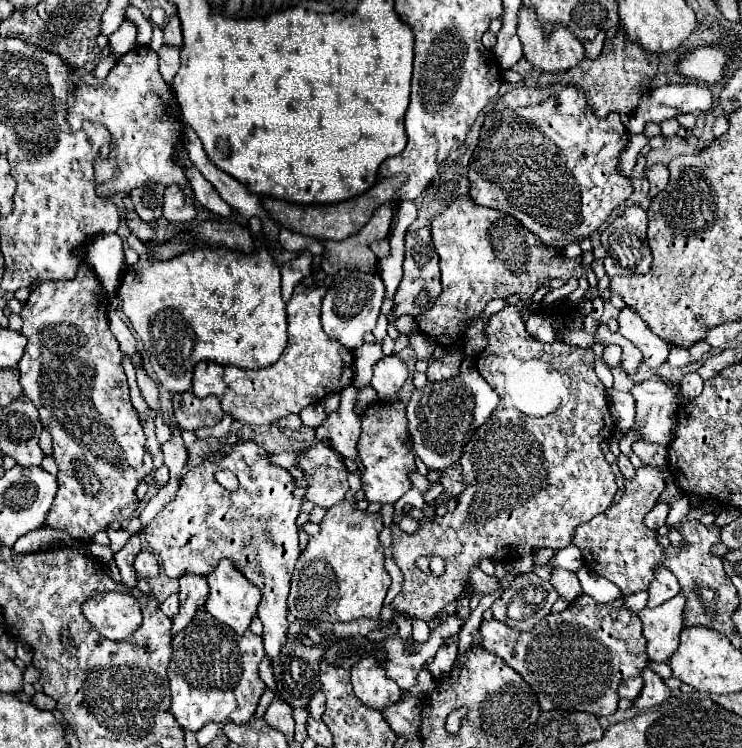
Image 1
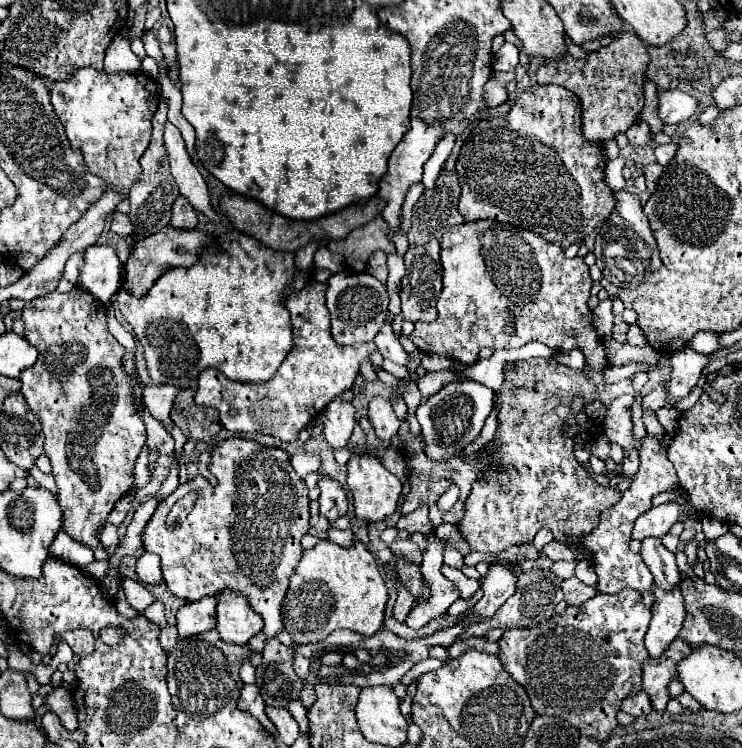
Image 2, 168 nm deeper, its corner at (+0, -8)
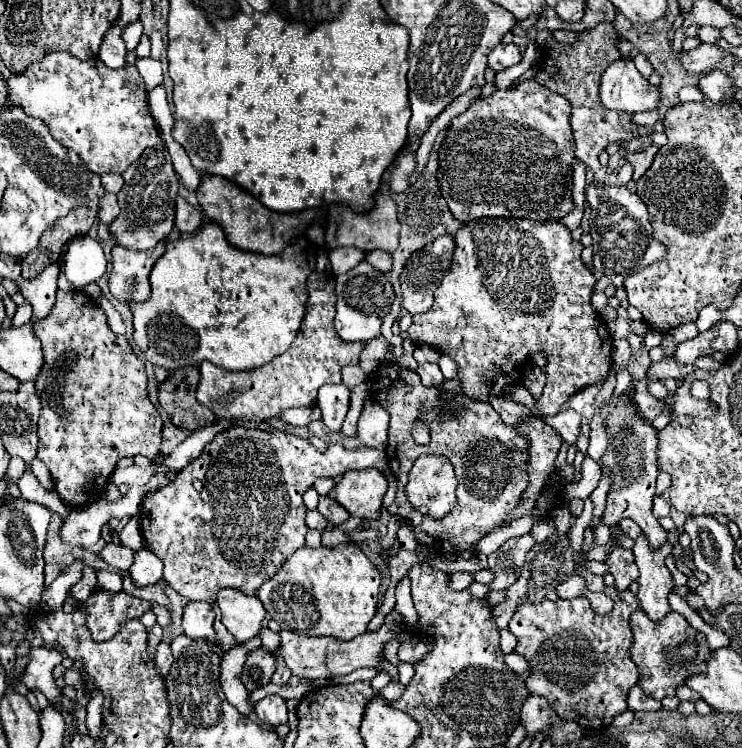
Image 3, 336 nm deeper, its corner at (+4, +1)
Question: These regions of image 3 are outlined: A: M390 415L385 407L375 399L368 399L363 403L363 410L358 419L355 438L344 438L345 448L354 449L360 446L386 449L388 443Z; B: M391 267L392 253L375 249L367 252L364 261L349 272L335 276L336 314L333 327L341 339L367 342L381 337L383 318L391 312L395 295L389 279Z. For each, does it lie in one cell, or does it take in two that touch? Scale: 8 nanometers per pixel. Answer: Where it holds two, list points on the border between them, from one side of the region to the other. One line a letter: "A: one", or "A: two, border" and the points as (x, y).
A: one
B: two, border (364, 261), (366, 260), (379, 271), (388, 274)

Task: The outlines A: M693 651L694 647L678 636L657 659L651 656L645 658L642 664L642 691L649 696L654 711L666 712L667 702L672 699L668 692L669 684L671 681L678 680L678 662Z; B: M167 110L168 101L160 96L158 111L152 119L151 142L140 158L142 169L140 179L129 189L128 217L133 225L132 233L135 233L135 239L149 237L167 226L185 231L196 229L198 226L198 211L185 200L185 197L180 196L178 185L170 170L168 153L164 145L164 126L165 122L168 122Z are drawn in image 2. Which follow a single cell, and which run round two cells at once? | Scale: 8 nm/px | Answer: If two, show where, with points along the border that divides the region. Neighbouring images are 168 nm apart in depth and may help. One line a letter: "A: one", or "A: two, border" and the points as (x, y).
A: one
B: two, border (180, 196), (171, 206), (170, 225)

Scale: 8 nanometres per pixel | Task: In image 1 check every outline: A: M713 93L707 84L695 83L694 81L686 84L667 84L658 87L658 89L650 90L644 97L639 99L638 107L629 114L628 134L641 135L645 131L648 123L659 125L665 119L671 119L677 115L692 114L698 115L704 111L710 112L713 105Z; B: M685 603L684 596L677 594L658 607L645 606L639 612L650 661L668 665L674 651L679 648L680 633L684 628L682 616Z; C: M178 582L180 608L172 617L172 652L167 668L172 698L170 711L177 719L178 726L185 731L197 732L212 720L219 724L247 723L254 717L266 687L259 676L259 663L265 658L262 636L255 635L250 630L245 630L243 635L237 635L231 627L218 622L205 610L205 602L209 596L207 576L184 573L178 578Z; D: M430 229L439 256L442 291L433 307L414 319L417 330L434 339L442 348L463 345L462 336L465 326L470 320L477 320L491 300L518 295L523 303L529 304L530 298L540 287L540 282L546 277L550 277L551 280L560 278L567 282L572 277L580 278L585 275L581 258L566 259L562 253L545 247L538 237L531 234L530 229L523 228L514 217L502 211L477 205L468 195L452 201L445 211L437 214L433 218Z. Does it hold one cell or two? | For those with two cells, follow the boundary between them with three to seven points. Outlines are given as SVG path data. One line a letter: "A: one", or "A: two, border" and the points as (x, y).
A: one
B: one
C: two, border (203, 608), (200, 607), (191, 620), (172, 636)
D: one

